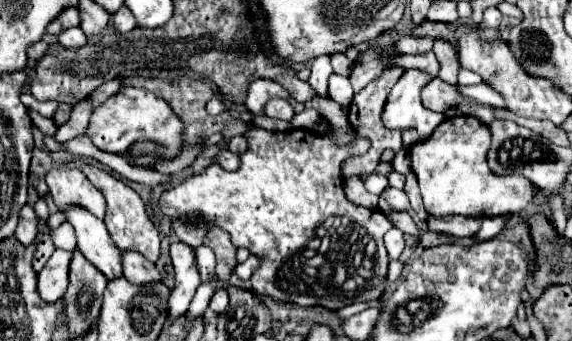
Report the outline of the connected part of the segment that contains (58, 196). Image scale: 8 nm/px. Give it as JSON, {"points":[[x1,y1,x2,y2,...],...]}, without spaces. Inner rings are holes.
{"points":[[55,165,47,177,49,193,57,207,65,209,69,203,77,203,85,209,89,209,95,217,105,217,105,199,103,195,91,185,91,181,77,169,69,165]]}

